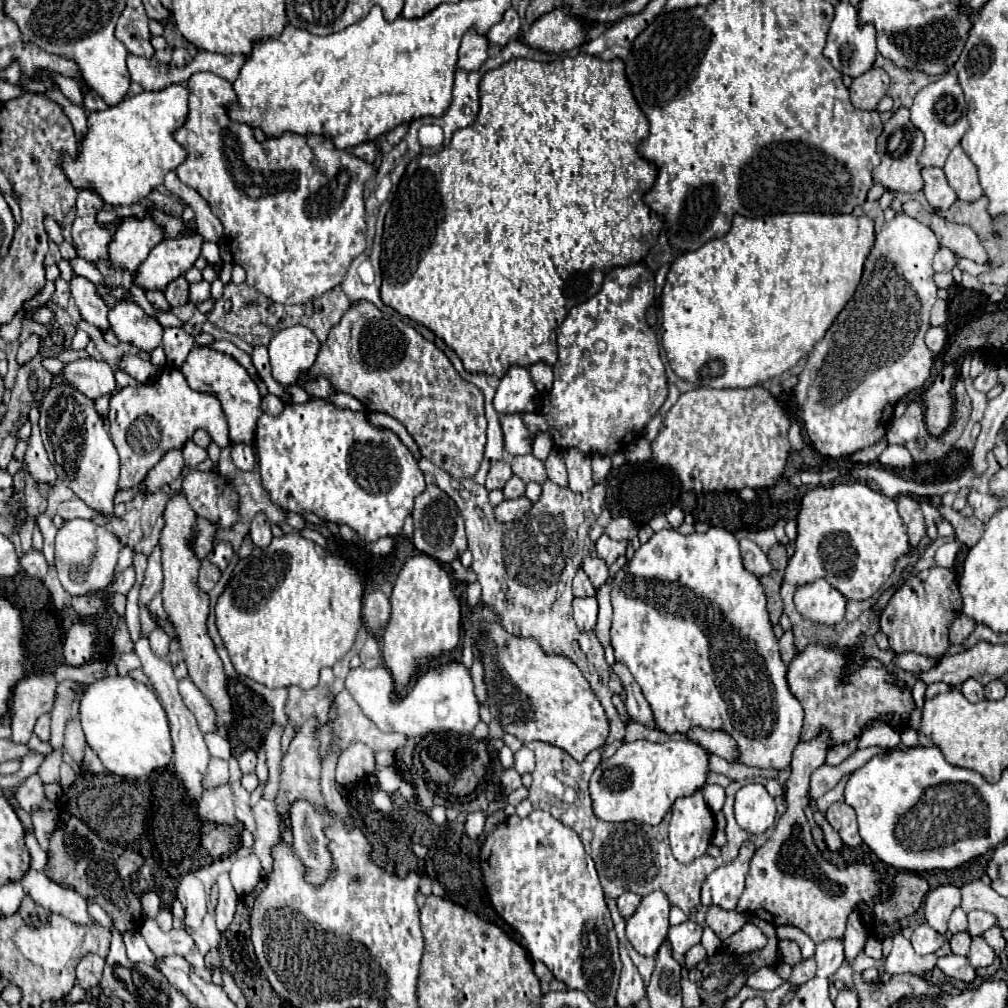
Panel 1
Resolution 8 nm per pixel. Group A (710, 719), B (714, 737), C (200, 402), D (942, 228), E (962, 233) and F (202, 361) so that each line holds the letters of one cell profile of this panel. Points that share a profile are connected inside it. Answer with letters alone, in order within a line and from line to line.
A
B
C
D E
F

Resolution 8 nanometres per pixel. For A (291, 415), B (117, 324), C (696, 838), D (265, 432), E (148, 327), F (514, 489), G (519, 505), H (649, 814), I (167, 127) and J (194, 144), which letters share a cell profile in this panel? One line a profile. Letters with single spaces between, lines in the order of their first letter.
A D
B E
C
F
G
H
I
J

